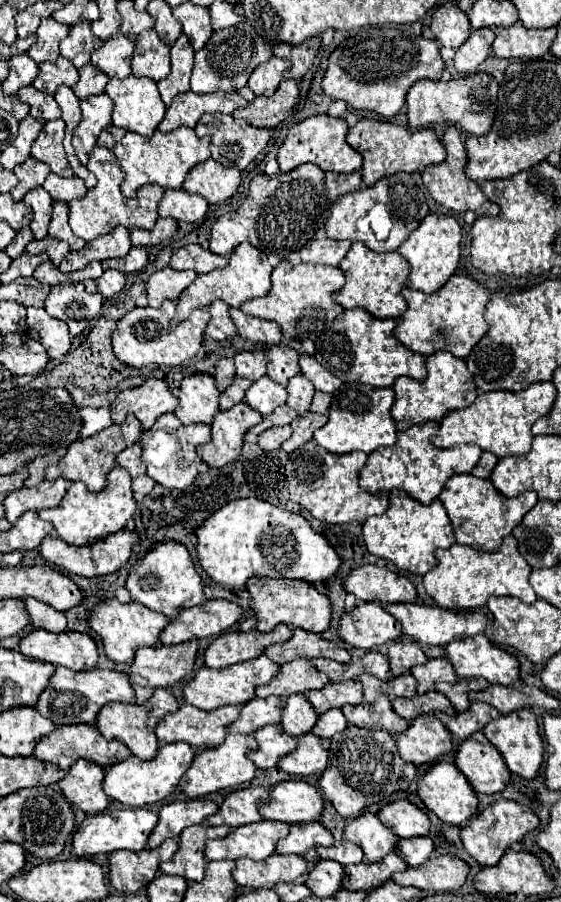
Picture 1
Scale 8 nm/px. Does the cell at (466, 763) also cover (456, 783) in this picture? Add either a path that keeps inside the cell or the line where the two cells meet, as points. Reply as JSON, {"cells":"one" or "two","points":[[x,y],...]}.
{"cells":"two","points":[[454,763],[457,766],[457,769],[461,771],[461,773],[467,778],[467,781],[469,782],[471,789],[473,789],[473,791],[477,794]]}

